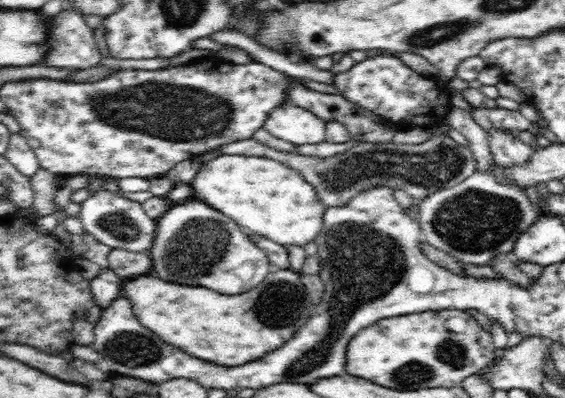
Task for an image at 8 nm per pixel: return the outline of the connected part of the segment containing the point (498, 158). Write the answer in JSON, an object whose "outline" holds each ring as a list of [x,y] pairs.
{"outline":[[[494,130],[488,135],[493,161],[502,168],[520,167],[531,163],[534,153],[531,144],[524,144],[513,136]]]}

